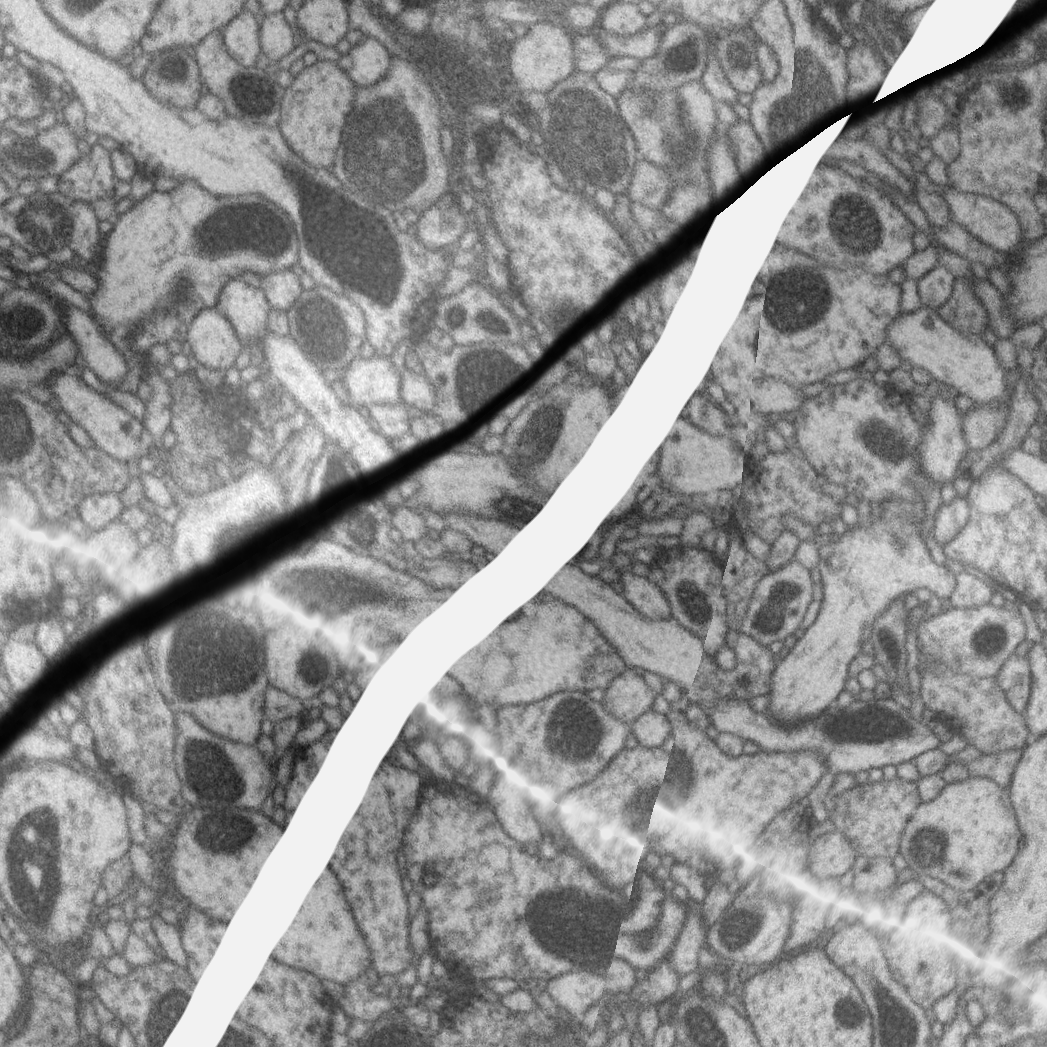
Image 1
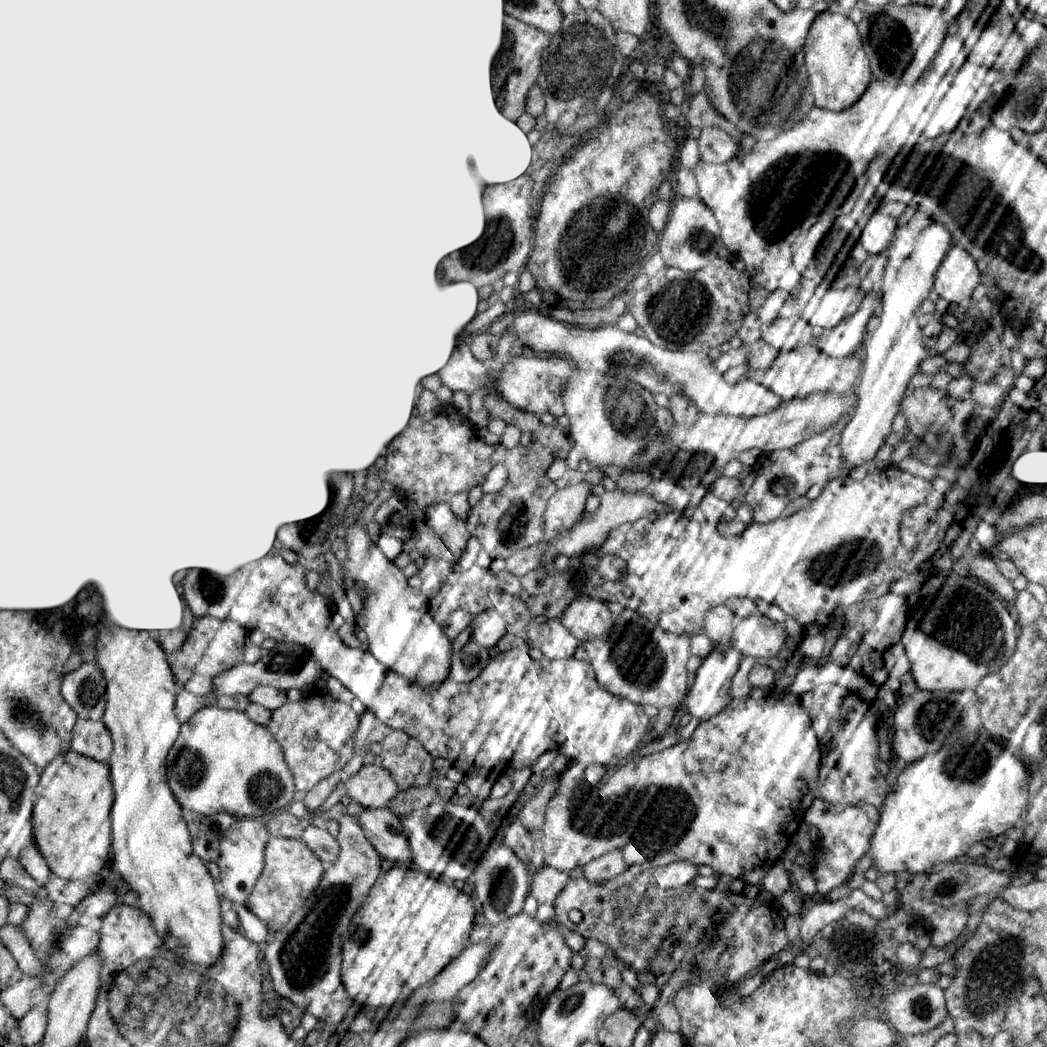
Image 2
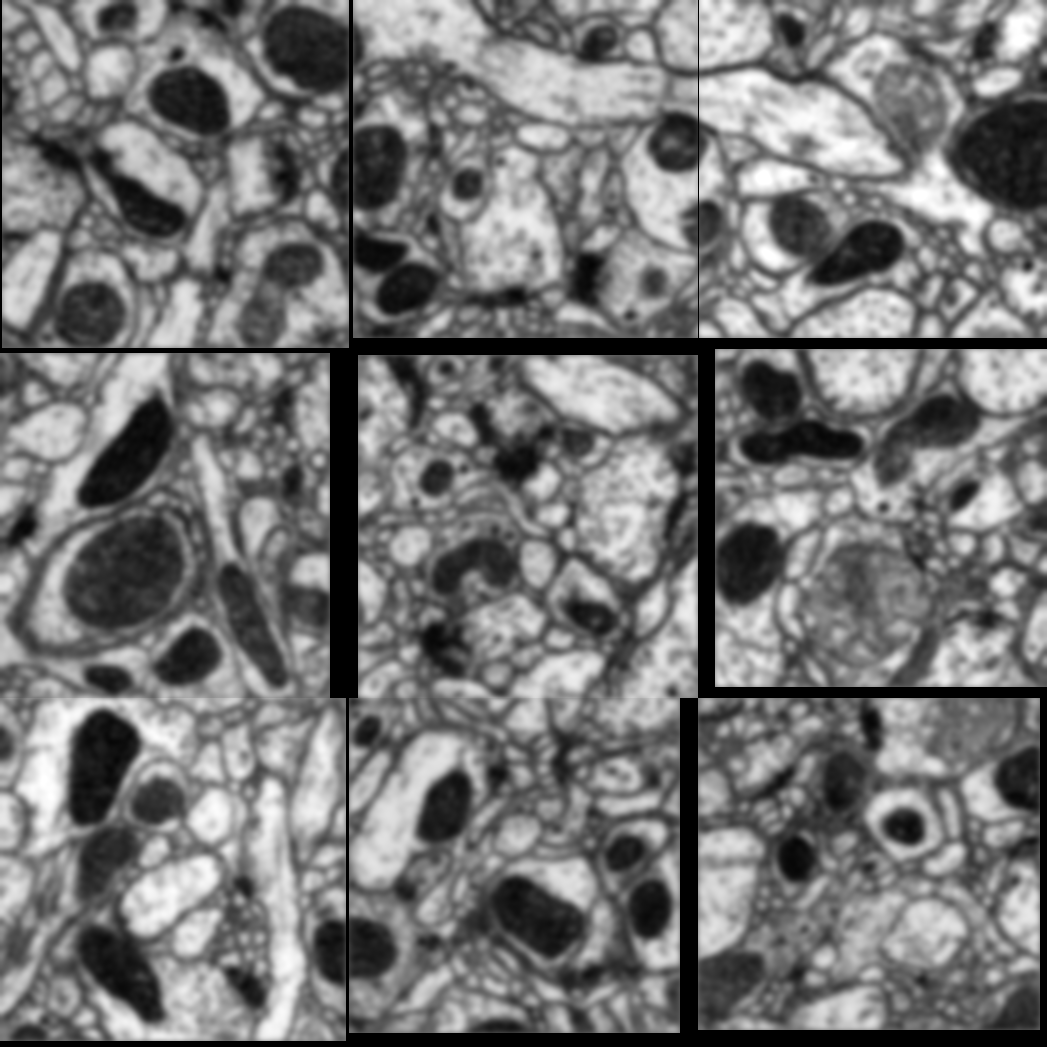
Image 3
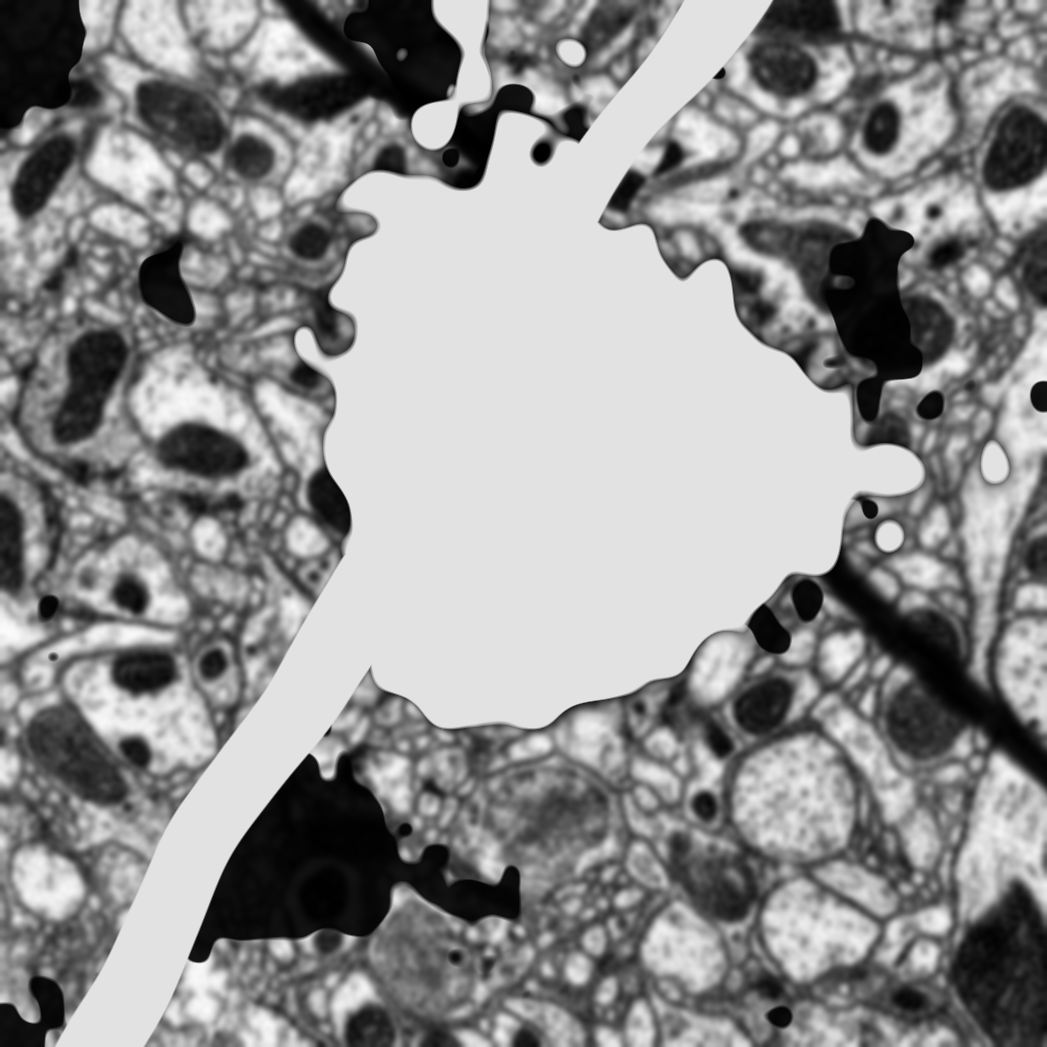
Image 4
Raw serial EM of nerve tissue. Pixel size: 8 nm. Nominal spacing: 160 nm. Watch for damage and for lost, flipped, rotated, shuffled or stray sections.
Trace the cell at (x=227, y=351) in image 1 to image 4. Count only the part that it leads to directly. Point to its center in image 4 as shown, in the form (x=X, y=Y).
(x=122, y=222)

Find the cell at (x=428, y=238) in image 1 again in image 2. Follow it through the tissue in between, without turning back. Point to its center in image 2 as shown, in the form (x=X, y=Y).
(x=715, y=146)

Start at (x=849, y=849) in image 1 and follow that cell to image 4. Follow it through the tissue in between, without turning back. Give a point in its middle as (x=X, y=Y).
(x=796, y=647)

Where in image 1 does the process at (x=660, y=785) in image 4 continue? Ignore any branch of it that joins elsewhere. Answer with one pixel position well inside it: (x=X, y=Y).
(x=499, y=913)

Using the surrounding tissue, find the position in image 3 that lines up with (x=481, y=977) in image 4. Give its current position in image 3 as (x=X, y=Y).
(x=1012, y=670)

